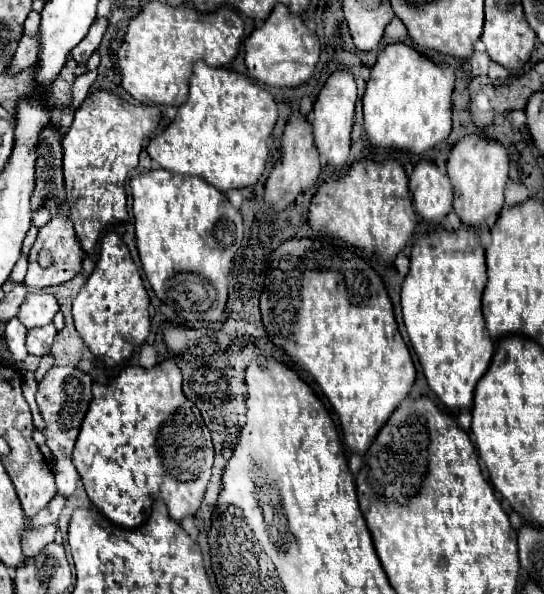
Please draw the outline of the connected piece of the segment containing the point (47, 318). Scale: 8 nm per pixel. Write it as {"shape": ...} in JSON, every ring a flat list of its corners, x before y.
{"shape":[[29,292,19,308,17,318,27,328,35,328,35,326,51,324,57,310,59,310,59,304,49,292]]}

